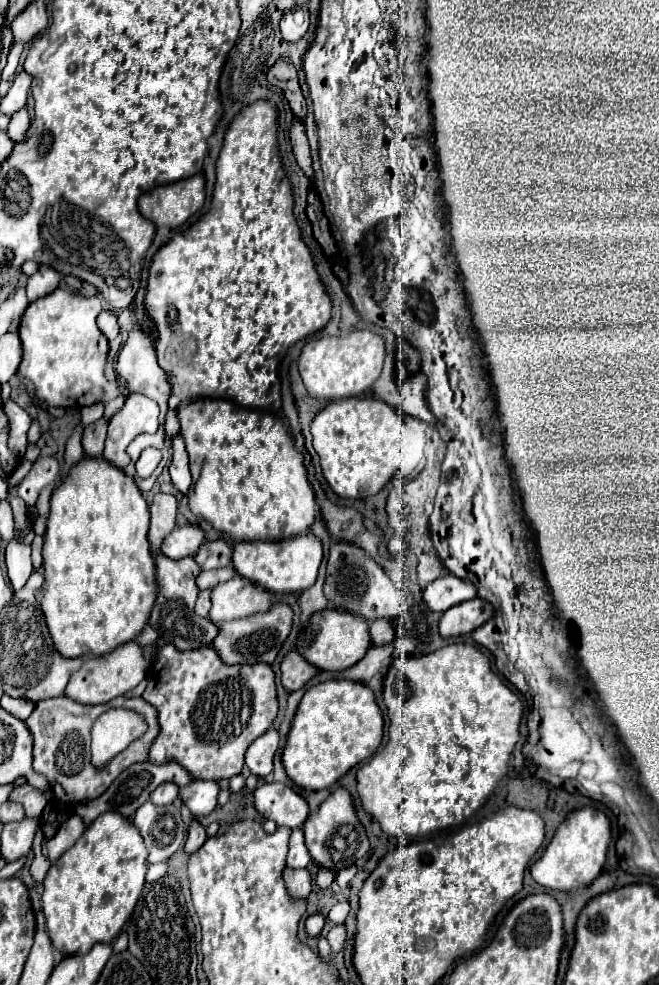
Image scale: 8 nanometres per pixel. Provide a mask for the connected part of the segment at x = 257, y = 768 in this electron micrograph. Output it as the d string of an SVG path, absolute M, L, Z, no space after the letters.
M268 730L258 740L252 742L252 746L246 752L246 766L254 776L264 778L272 772L272 758L274 752L278 750L278 740L280 740L278 732Z

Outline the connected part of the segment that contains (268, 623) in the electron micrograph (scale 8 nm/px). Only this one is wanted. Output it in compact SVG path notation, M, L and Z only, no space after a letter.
M274 602L274 606L270 606L270 610L262 614L254 614L242 620L222 622L218 626L220 632L214 638L212 648L218 652L224 664L256 664L256 662L272 664L282 648L282 642L290 634L290 628L292 628L292 608L288 604Z

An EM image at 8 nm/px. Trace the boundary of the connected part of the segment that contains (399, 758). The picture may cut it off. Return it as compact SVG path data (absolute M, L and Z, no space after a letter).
M450 644L444 646L432 654L420 656L420 658L400 658L392 664L390 672L384 678L384 704L388 708L390 716L390 740L384 746L384 750L378 750L366 766L360 766L356 772L356 790L362 802L362 808L380 824L382 832L388 836L428 836L436 830L446 830L450 826L464 824L472 814L478 812L480 806L490 798L494 792L498 780L502 780L508 774L508 760L510 754L520 738L520 720L522 720L522 700L498 678L498 674L492 672L490 662L480 650L476 650L470 644Z

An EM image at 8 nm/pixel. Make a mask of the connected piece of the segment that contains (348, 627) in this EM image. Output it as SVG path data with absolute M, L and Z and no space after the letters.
M340 610L316 612L310 616L306 626L300 630L296 638L296 648L318 670L330 670L330 672L346 670L354 666L358 660L362 660L366 650L370 648L368 622L358 614L340 612Z

